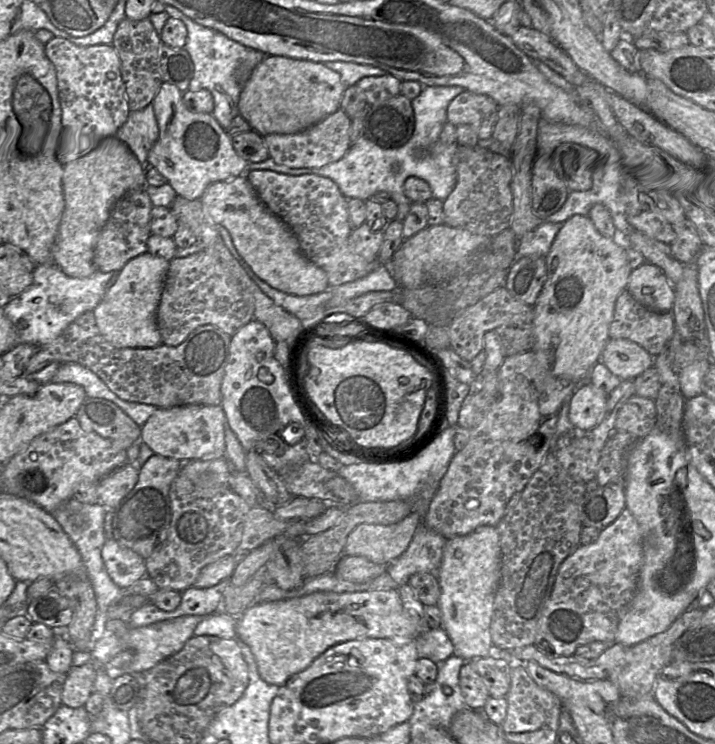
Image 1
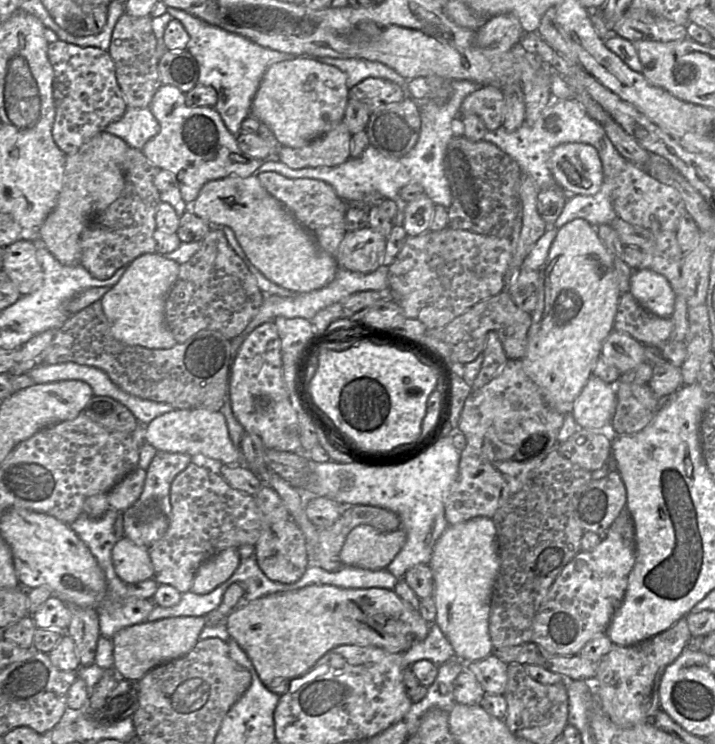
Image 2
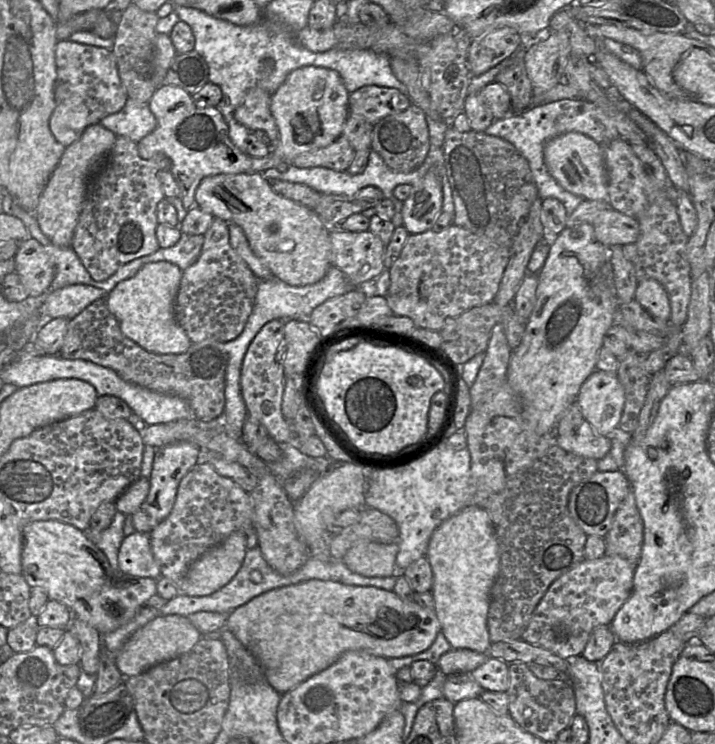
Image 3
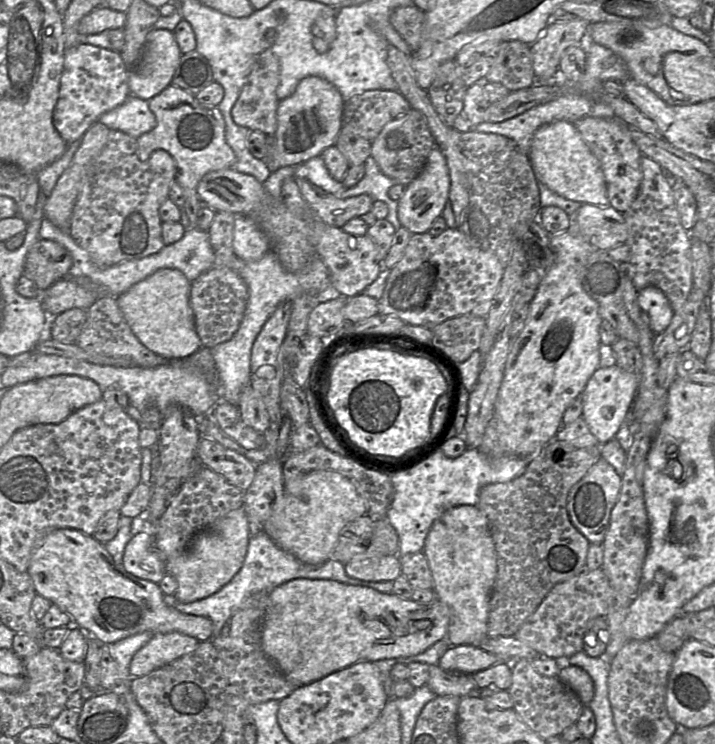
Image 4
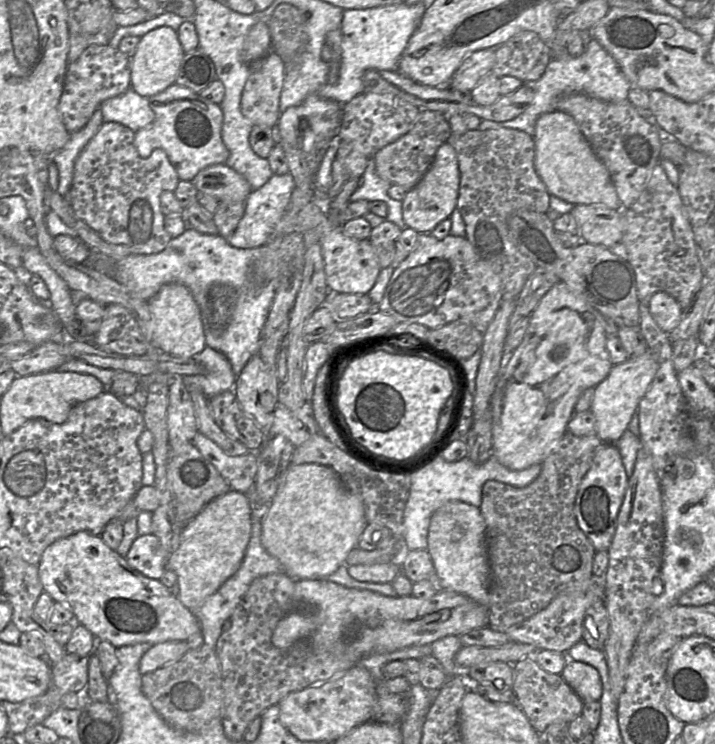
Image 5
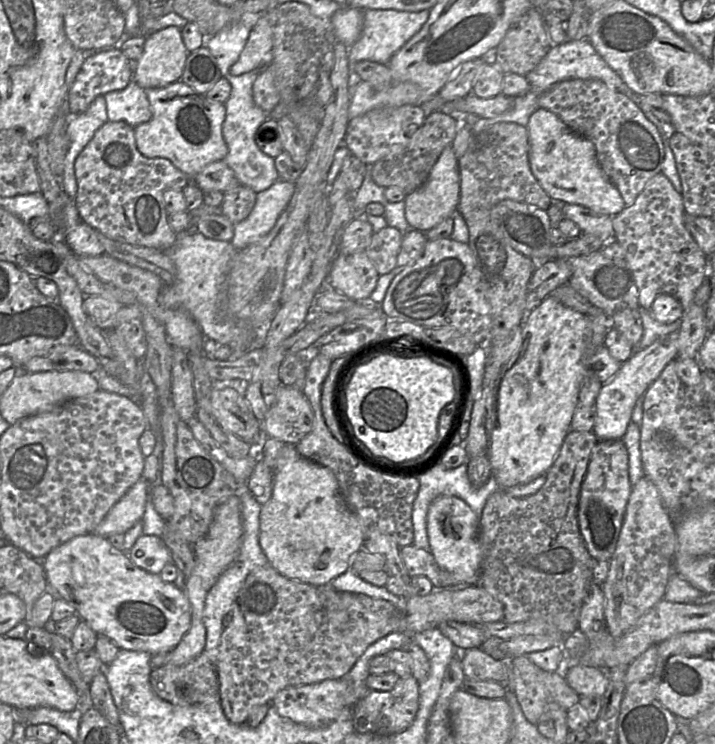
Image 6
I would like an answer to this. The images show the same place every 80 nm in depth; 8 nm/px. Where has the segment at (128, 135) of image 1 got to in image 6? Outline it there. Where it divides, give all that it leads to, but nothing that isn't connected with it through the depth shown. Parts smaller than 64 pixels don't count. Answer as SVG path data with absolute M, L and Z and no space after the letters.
M133 79L126 88L104 95L109 121L122 121L133 128L152 118L152 108L146 90Z

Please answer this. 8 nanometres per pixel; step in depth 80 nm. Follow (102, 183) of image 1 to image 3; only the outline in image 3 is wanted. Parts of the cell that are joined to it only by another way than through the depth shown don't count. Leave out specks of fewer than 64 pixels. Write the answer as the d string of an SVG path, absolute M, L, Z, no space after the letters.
M101 123L89 126L64 154L45 187L35 216L42 233L58 247L71 247L79 215L87 198L90 181L103 167L117 135Z

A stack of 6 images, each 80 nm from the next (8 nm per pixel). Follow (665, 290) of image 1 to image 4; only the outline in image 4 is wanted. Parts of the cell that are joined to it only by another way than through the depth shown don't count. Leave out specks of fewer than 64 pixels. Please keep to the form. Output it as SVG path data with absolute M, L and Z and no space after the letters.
M649 286L638 292L638 303L649 316L651 329L656 334L662 334L675 314L666 295L660 289Z

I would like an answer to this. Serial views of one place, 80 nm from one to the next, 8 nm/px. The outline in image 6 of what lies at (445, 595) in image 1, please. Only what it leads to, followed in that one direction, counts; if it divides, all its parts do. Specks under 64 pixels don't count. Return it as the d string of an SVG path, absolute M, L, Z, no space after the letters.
M447 495L437 497L428 508L427 534L430 552L441 568L452 573L465 585L480 585L482 567L480 518L464 500Z

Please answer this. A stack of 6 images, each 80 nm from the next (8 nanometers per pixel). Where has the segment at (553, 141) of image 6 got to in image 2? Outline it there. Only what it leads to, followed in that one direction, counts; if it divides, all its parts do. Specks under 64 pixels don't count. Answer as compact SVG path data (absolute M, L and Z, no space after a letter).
M580 142L556 146L549 158L556 183L569 195L594 195L603 183L603 167L597 149Z

